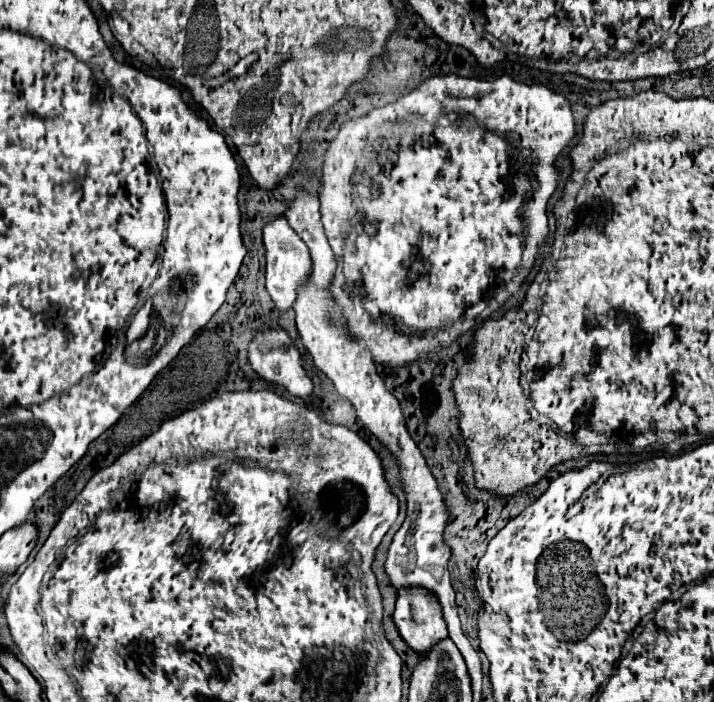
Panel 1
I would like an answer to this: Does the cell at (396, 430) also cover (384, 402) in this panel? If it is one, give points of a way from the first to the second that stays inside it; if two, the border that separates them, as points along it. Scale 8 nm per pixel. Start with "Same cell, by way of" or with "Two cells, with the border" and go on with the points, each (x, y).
Same cell, by way of (388, 417)

